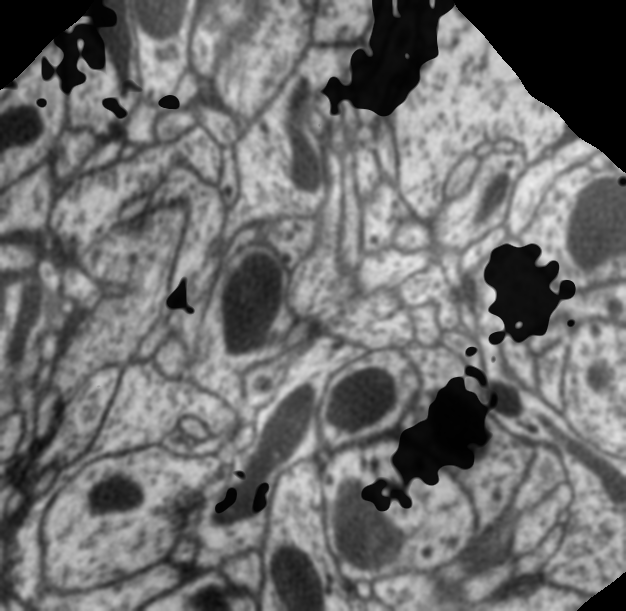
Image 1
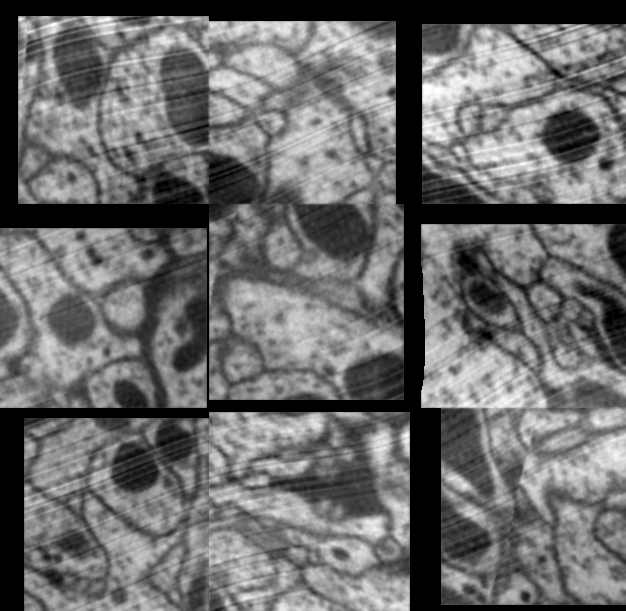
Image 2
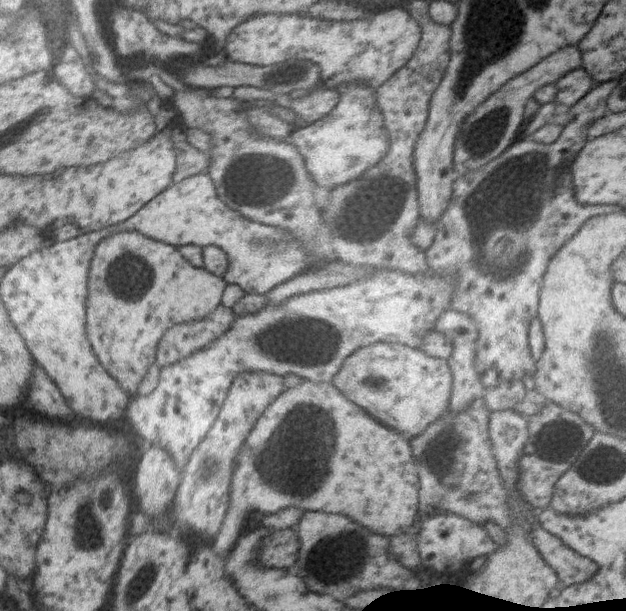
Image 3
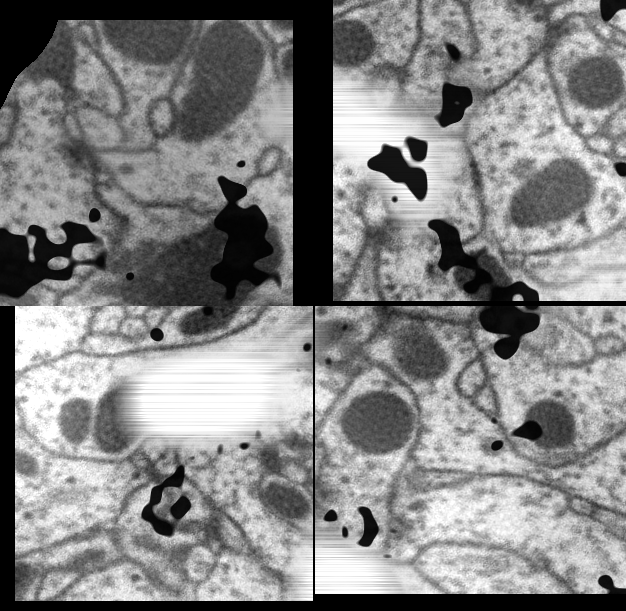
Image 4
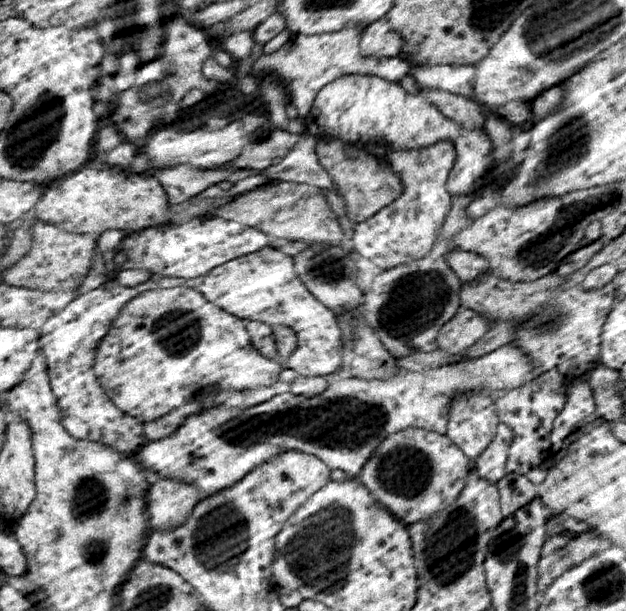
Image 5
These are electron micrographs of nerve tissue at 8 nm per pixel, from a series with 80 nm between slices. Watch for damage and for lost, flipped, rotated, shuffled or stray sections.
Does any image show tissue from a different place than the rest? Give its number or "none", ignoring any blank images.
none

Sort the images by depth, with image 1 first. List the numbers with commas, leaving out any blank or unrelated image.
1, 5, 2, 3, 4

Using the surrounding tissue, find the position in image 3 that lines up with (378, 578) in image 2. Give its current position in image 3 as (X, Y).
(102, 125)

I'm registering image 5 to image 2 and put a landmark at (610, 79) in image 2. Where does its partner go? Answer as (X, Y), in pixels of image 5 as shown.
(143, 275)

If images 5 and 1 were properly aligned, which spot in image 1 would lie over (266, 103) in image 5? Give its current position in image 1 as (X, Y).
(15, 273)

